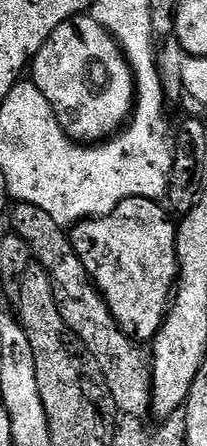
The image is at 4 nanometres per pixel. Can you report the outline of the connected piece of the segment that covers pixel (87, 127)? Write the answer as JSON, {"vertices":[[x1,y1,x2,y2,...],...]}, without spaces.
{"vertices":[[89,16,69,18,40,48,32,63,32,80,36,88,48,100,56,120,64,128,64,132,75,142,97,144,115,134,126,125,134,109,136,91,134,74,126,62,118,41,108,33,96,20]]}

